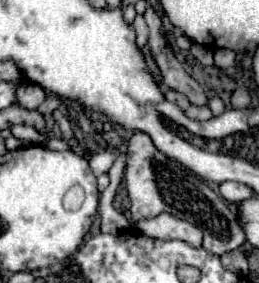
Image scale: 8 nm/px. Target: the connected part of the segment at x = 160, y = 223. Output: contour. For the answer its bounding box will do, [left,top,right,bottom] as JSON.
[136,214,202,248]

